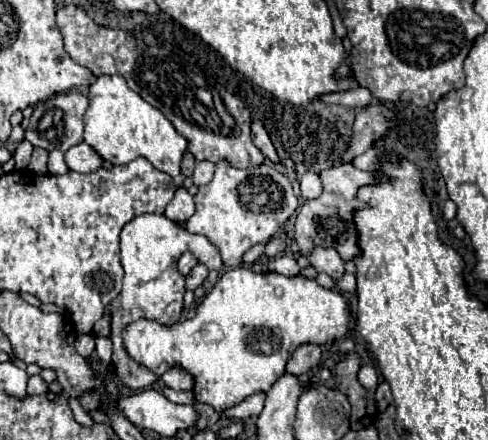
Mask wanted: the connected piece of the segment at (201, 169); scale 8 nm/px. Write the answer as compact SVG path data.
M209 161L197 163L197 165L195 165L195 171L193 171L193 183L195 183L197 187L209 183L209 181L213 179L213 169L215 169L215 165L209 163Z

